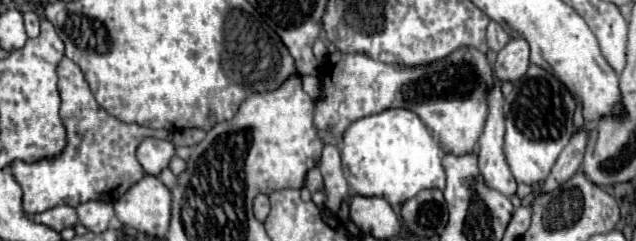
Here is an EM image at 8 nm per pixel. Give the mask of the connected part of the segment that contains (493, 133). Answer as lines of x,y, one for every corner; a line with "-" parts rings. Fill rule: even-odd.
495,80
493,90
489,92
489,114
479,138
477,156
481,176
485,176
485,184
489,188
513,196
517,190
517,182
507,166
503,154
503,136
505,136
505,116
503,116
503,96
501,96
501,82

